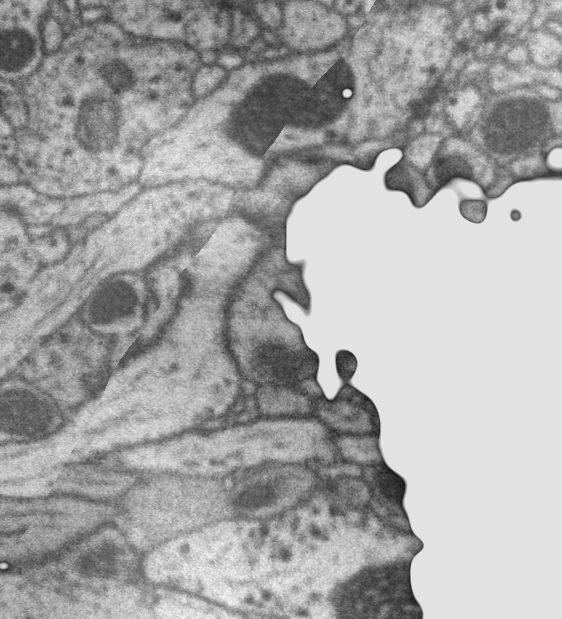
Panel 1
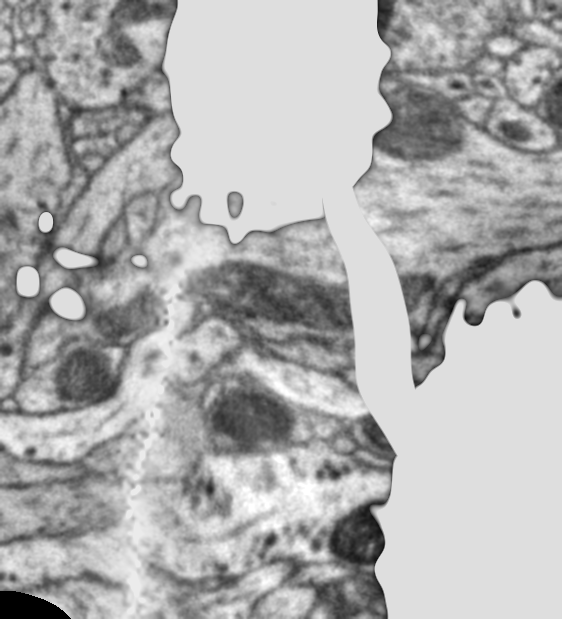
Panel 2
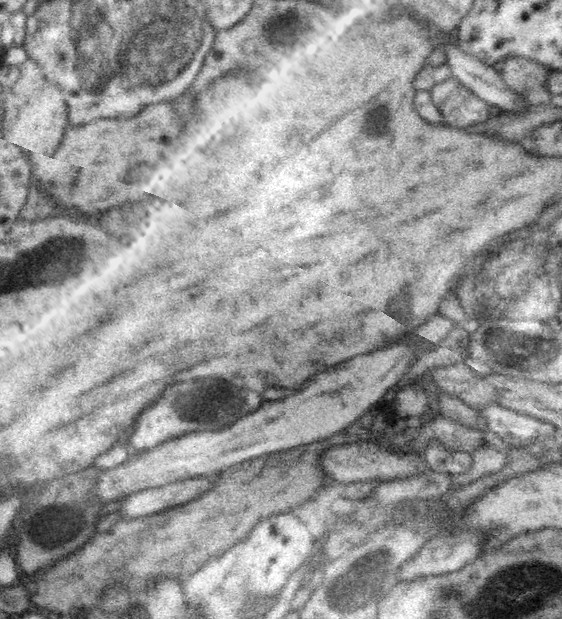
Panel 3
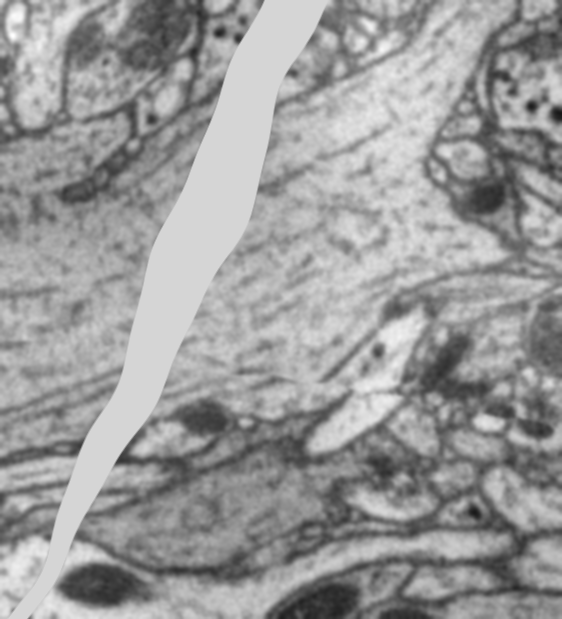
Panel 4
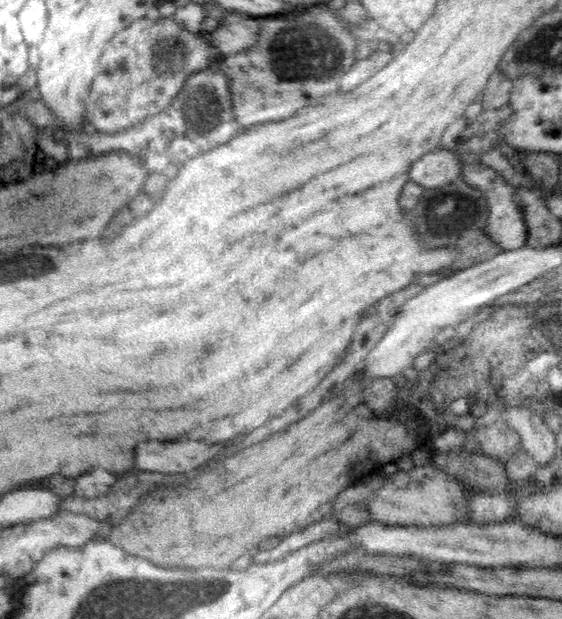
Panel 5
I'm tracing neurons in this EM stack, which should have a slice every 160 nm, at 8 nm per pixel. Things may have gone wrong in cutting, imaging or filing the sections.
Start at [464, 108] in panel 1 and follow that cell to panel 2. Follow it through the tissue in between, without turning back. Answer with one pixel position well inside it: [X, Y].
[526, 78]

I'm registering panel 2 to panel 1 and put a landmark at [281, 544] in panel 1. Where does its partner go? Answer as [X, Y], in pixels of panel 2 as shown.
[261, 482]

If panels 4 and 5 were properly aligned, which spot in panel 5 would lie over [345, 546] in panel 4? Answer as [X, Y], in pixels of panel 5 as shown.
[312, 546]

